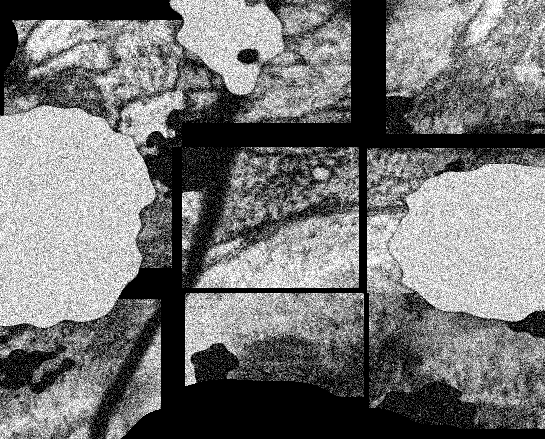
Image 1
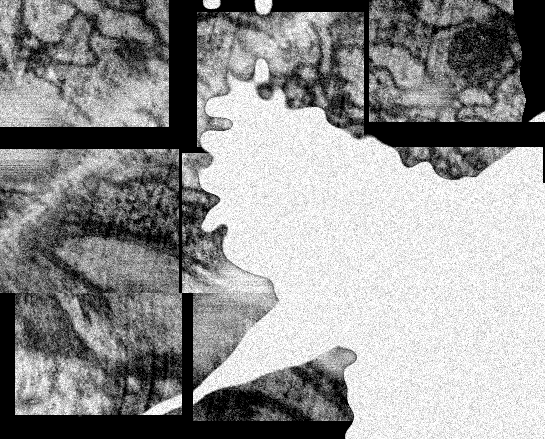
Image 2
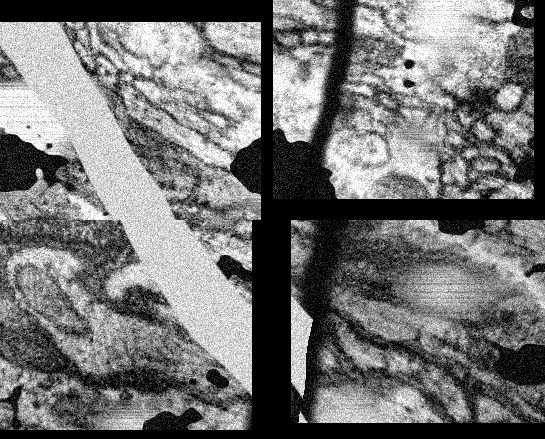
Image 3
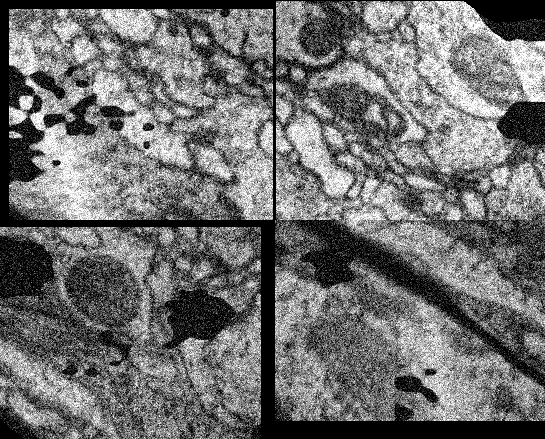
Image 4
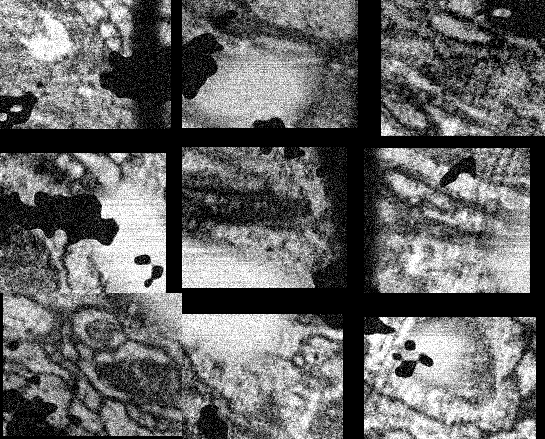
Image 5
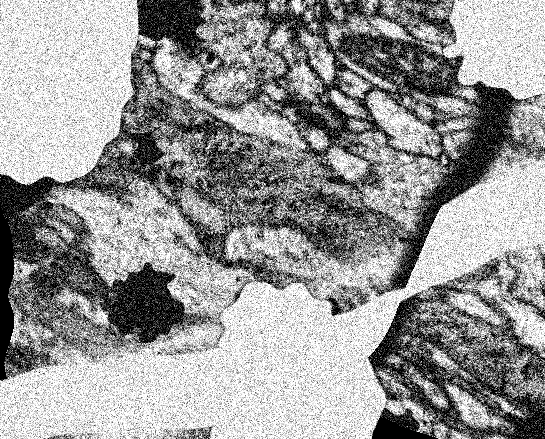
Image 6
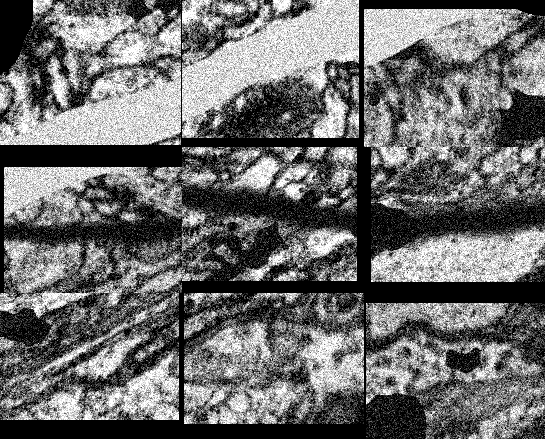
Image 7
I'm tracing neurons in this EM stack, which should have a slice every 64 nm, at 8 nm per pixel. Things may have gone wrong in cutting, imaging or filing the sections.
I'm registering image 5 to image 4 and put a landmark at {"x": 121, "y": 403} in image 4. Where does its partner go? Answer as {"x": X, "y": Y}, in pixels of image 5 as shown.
{"x": 456, "y": 68}

